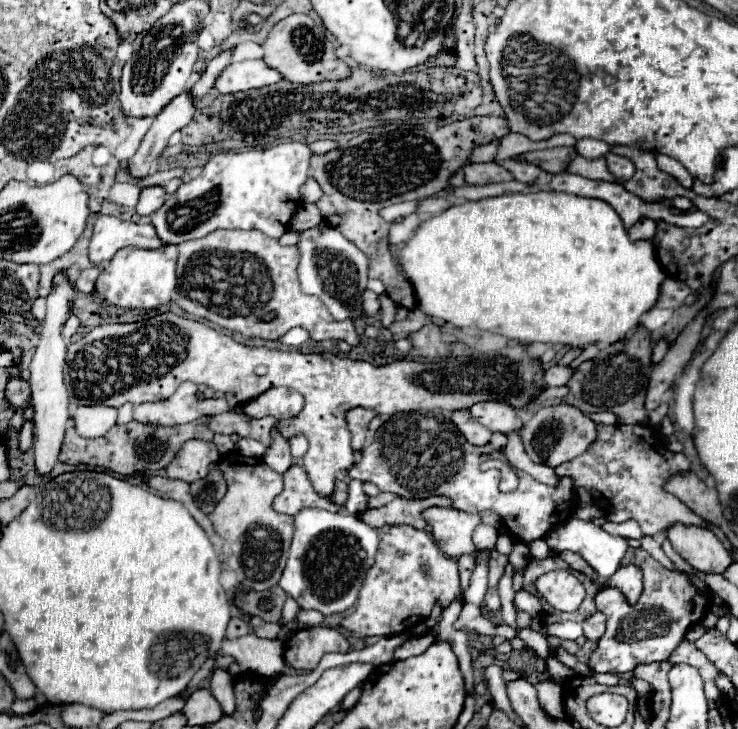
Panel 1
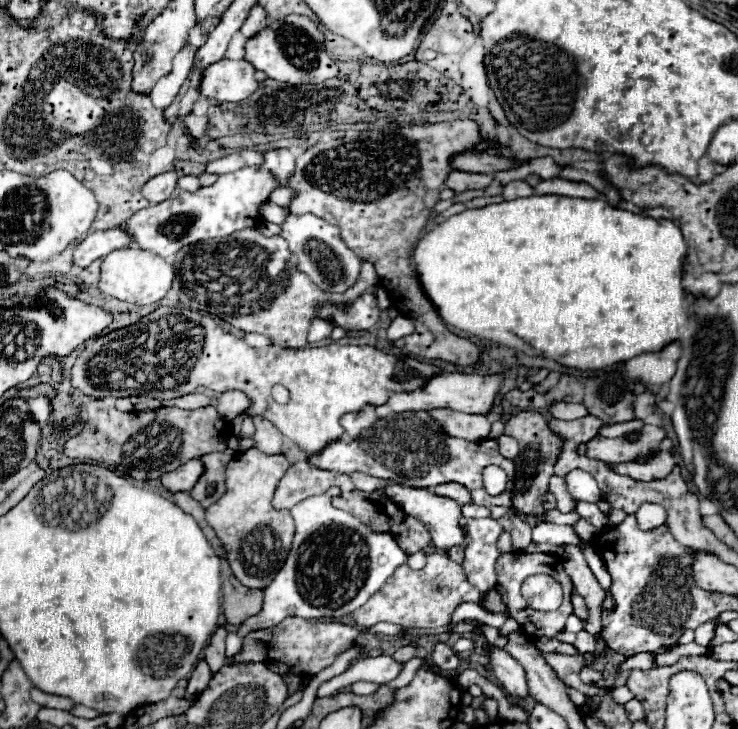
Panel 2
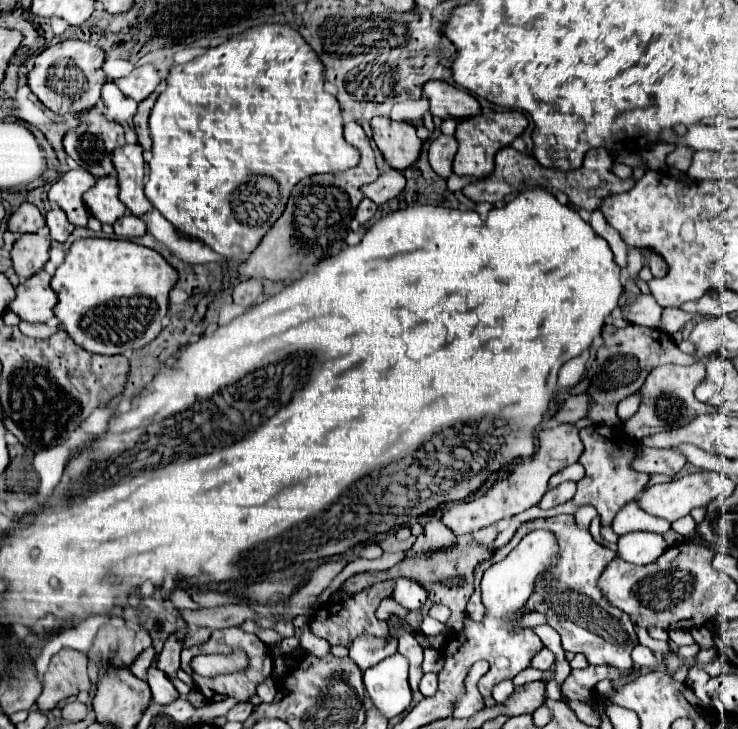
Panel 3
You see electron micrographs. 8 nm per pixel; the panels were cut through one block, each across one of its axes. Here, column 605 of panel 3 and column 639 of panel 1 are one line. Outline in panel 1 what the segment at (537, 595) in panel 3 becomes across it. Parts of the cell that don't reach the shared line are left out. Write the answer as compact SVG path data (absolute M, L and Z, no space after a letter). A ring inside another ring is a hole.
M628 548L620 566L638 566L644 574L644 588L642 596L636 604L628 604L626 596L618 588L604 588L596 594L596 608L606 616L606 632L598 640L598 648L592 652L588 664L596 672L610 672L610 674L624 674L634 670L640 664L660 662L666 660L676 646L682 642L684 634L688 632L694 622L700 620L702 612L708 612L712 606L710 590L698 576L688 572L674 572L666 570L660 562L656 562L646 550L642 548ZM700 600L700 614L694 616L696 606Z

